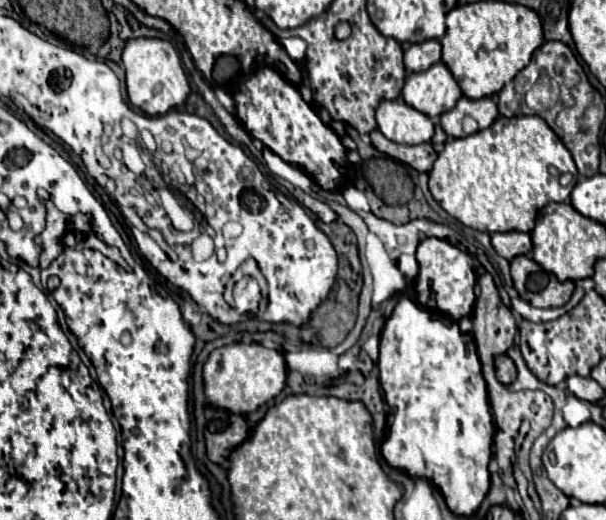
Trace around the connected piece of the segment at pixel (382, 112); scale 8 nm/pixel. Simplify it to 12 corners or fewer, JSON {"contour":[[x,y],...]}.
{"contour":[[384,100],[376,122],[404,146],[430,142],[432,120],[404,100]]}

